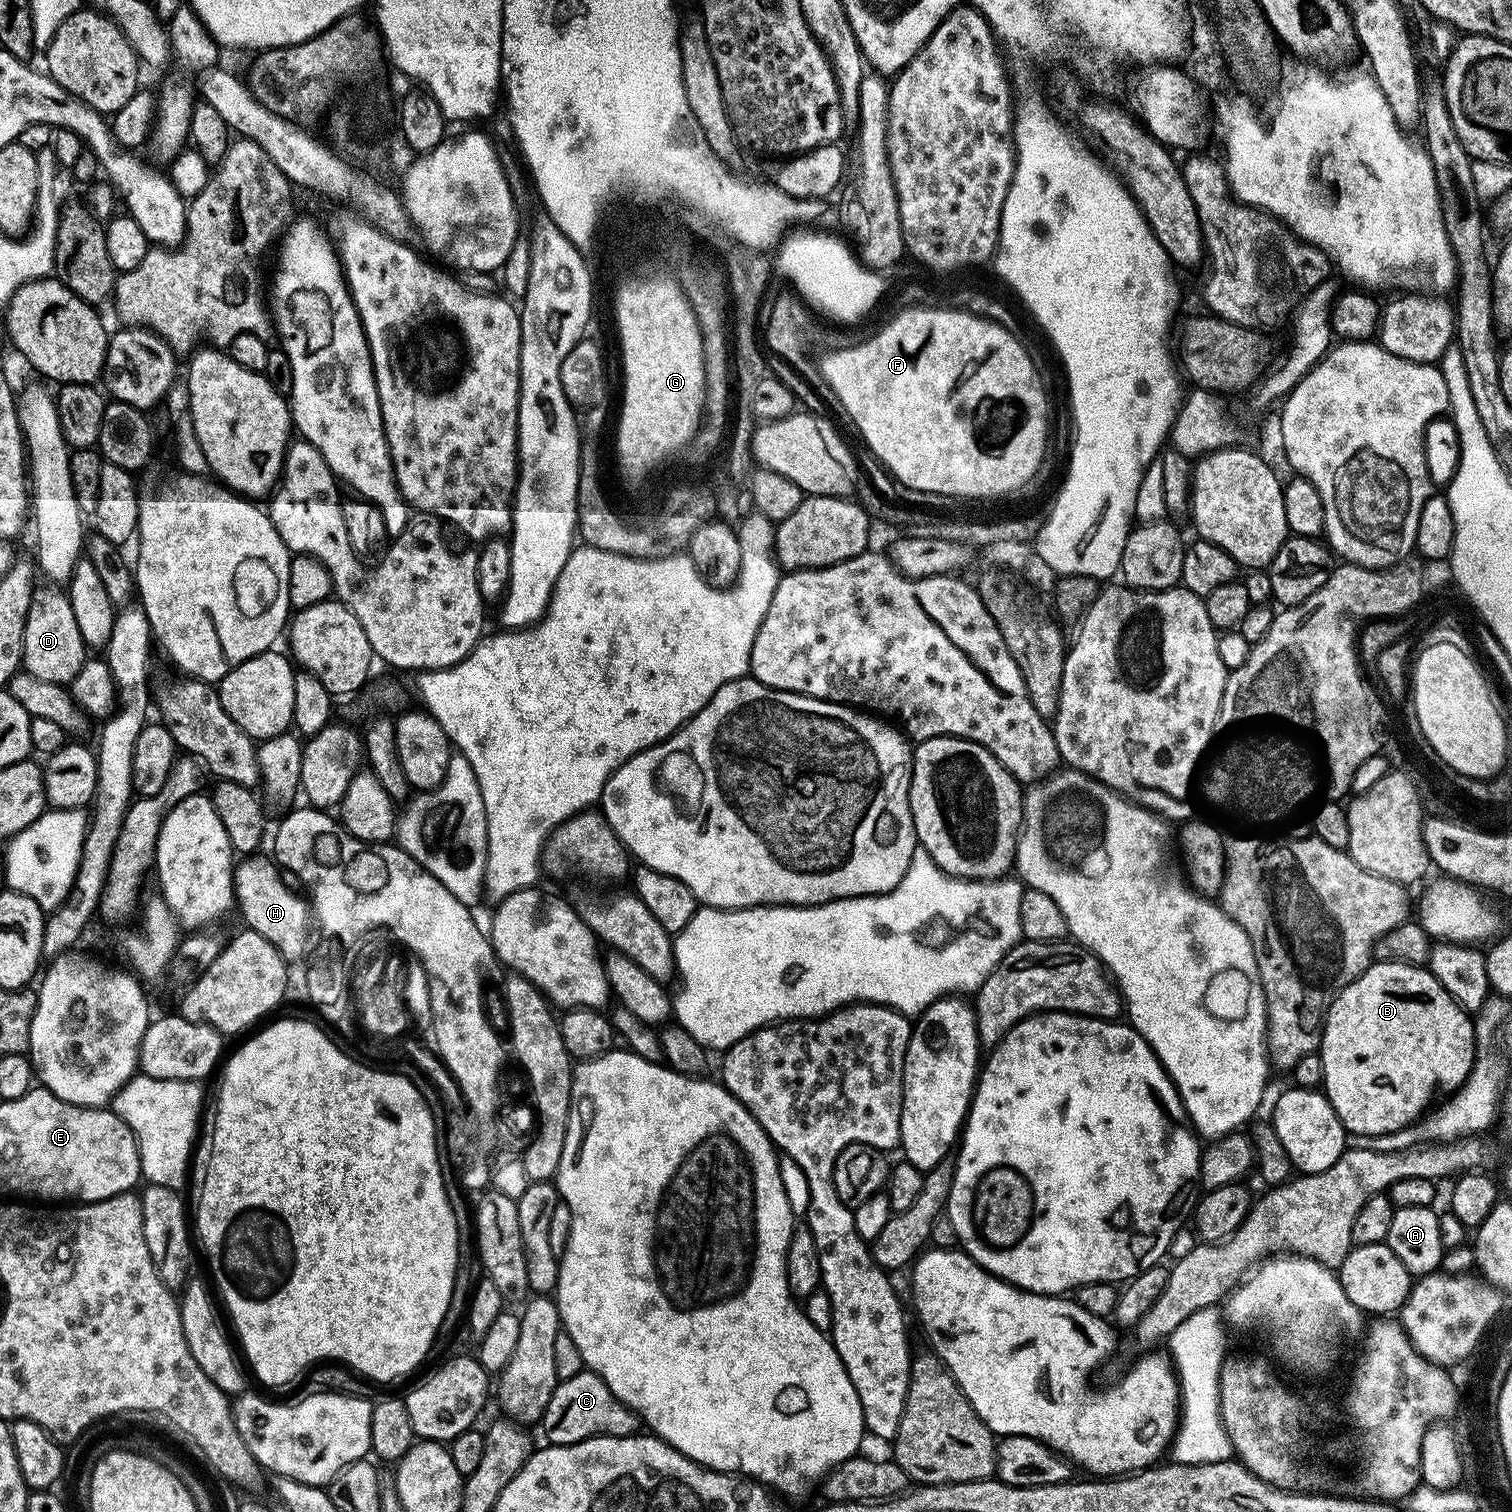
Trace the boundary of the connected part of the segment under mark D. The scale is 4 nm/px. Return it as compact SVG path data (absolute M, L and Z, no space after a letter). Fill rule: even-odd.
M37 587L32 594L30 614L26 618L22 668L42 682L68 686L78 674L78 670L82 670L86 659L86 645L82 630L78 630L78 621L74 619L74 610L67 595L59 587L47 587Z

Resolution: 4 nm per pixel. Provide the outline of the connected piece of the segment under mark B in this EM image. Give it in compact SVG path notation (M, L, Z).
M1396 960L1373 962L1354 982L1350 982L1336 997L1328 1008L1328 1015L1324 1017L1324 1036L1320 1040L1318 1055L1324 1071L1322 1091L1334 1106L1345 1129L1354 1135L1384 1136L1405 1128L1413 1123L1431 1105L1435 1092L1453 1093L1467 1078L1475 1063L1475 1030L1473 1017L1465 1012L1452 995L1438 983L1435 976L1427 967L1414 964L1400 964Z

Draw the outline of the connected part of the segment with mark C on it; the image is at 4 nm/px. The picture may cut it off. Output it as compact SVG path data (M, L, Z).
M587 1370L574 1374L574 1378L561 1380L544 1411L542 1427L549 1445L577 1444L591 1436L634 1436L642 1421L602 1382L602 1378Z

